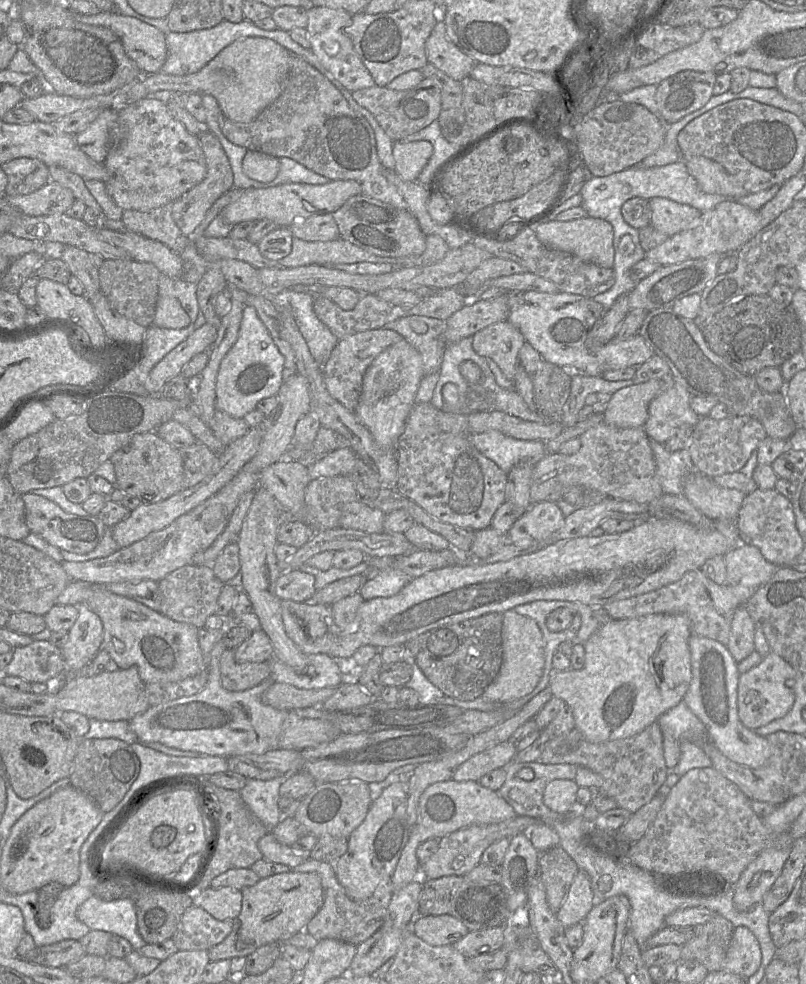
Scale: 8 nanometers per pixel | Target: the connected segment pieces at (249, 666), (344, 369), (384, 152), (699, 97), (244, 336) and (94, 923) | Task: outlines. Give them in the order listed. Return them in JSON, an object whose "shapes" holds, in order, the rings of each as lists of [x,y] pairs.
{"shapes":[[[[225,649],[219,659],[221,684],[229,691],[250,689],[270,678],[270,662],[238,663],[233,649]]],[[[382,327],[358,332],[338,340],[322,366],[324,383],[329,394],[354,413],[359,402],[363,375],[366,369],[383,350],[402,339],[404,338],[396,331]]],[[[331,80],[331,83],[341,92],[347,100],[349,106],[358,114],[362,115],[369,122],[372,127],[375,139],[377,154],[382,165],[388,169],[395,169],[395,161],[393,158],[393,144],[394,142],[388,137],[382,129],[374,115],[366,108],[360,106],[352,97],[352,92],[347,90],[338,80]]],[[[685,70],[658,84],[655,99],[668,124],[705,106],[713,96],[716,77],[712,72]]],[[[245,306],[235,344],[221,361],[216,381],[216,409],[234,418],[244,416],[256,408],[262,398],[277,395],[283,383],[284,356],[274,343],[268,329],[254,307]]],[[[91,896],[77,909],[77,918],[91,930],[101,930],[127,939],[134,950],[147,943],[137,929],[135,903],[130,898],[104,901]]]]}

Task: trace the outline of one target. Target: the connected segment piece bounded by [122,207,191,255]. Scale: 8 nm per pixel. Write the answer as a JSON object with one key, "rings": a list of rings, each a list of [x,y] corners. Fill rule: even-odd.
{"rings":[[[170,207],[150,211],[124,210],[122,223],[125,231],[158,241],[178,255],[191,243],[174,222]]]}

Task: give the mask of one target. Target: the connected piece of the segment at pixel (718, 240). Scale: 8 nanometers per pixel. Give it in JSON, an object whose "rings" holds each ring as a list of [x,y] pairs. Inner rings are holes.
{"rings":[[[733,200],[722,201],[714,208],[701,213],[695,226],[669,237],[661,245],[645,252],[645,258],[666,266],[711,254],[735,254],[765,227],[762,225],[759,211]]]}

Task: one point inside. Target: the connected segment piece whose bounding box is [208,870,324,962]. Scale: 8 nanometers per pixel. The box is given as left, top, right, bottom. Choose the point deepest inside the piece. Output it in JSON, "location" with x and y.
{"location":[277,907]}

